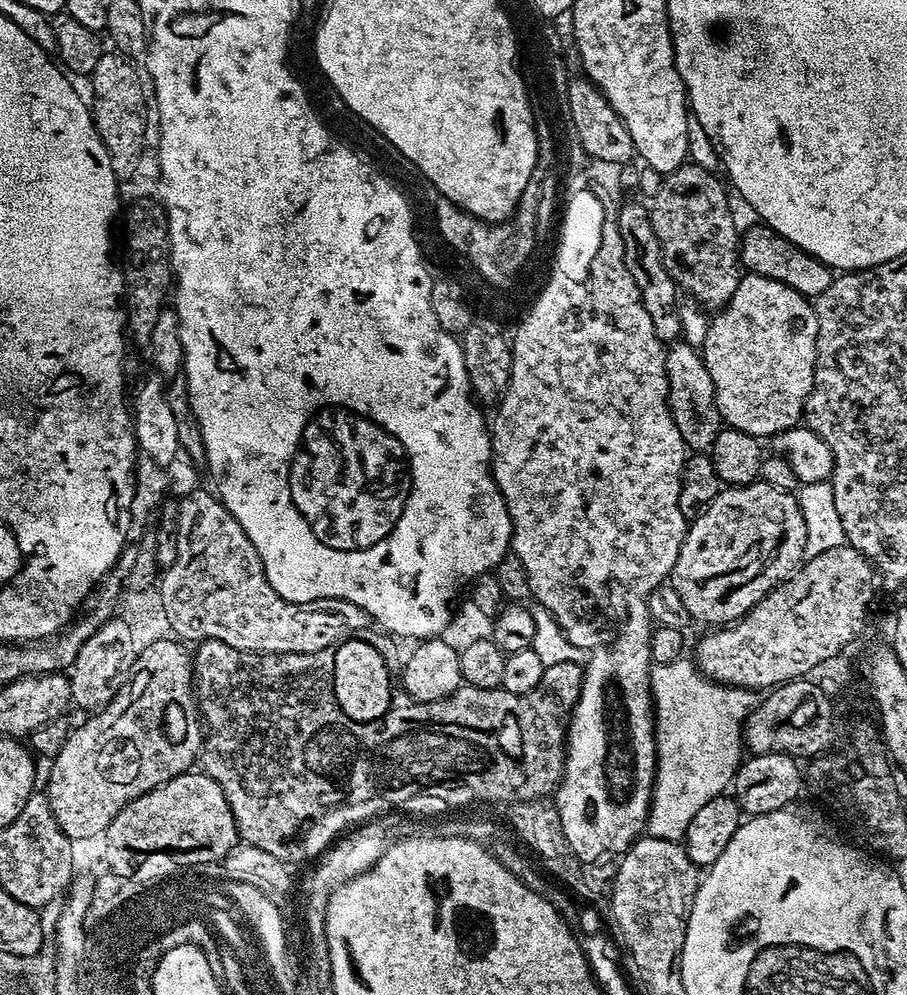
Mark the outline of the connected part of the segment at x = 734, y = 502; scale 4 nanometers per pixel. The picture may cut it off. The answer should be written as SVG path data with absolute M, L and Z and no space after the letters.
M763 482L755 484L737 484L735 486L725 487L719 494L718 498L714 498L714 502L710 502L710 506L699 516L695 517L688 525L688 533L684 536L682 542L682 550L678 550L678 562L674 562L672 567L672 575L670 583L674 590L678 590L678 598L682 598L682 602L686 605L686 610L692 615L693 621L698 625L712 624L708 626L727 626L735 624L737 620L748 615L748 611L769 592L771 588L777 588L783 580L787 580L801 564L804 563L806 557L806 518L800 509L800 501L791 491L775 488Z

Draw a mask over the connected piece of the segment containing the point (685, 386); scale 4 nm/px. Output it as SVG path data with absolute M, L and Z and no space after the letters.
M672 342L667 345L664 361L668 379L668 409L674 418L674 426L678 426L678 434L682 434L689 449L711 449L714 438L722 427L722 421L716 405L714 382L710 378L710 370L706 370L701 349L683 342Z

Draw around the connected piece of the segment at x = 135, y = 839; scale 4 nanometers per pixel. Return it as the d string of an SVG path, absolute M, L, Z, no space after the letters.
M189 770L172 778L138 798L134 798L110 822L106 831L108 835L108 860L116 867L116 872L127 874L132 872L132 852L134 850L160 850L160 848L176 848L172 850L177 864L188 864L193 861L212 860L212 857L227 856L238 843L238 833L234 814L226 802L226 794L222 794L222 786L214 782L202 770Z

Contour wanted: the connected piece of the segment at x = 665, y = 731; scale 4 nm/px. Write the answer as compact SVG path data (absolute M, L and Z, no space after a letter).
M681 658L669 664L658 664L652 670L652 694L654 697L654 719L656 722L656 785L652 787L652 798L672 798L672 800L708 800L713 796L719 796L724 788L733 783L736 769L742 763L742 725L748 718L753 707L753 693L746 688L734 688L731 684L717 684L715 680L709 680L699 667L691 659Z

